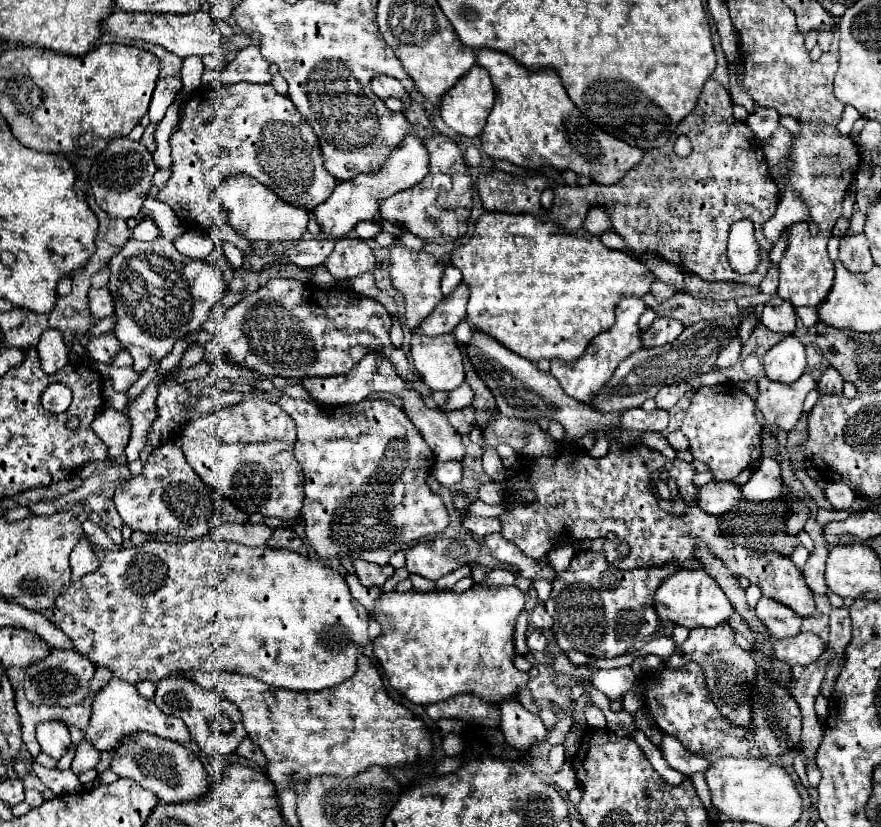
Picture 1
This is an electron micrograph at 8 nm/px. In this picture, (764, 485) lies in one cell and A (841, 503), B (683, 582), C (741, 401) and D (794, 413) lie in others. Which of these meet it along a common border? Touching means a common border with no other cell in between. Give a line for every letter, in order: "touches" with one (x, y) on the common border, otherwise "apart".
A: apart
B: apart
C: touches (753, 471)
D: apart

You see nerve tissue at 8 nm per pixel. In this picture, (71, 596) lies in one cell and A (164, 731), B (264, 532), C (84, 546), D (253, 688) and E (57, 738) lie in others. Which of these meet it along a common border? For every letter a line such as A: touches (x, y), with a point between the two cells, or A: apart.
A: touches (122, 680)
B: touches (235, 541)
C: touches (87, 573)
D: touches (272, 685)
E: apart

